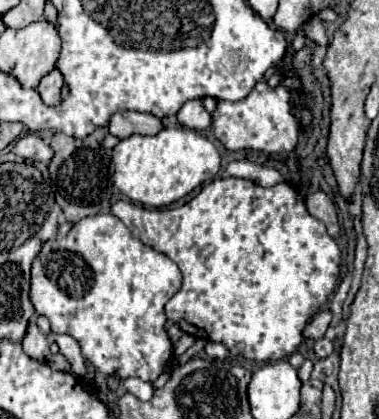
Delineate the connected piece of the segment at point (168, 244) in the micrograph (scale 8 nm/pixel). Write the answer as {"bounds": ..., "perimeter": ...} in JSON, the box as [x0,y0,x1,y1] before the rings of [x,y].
{"bounds":[112,178,340,362],"perimeter":[[[220,178],[220,180],[206,184],[198,196],[194,196],[190,202],[186,202],[184,206],[178,206],[178,208],[144,208],[138,204],[132,204],[132,202],[118,200],[112,206],[112,214],[118,216],[130,228],[134,238],[142,240],[146,246],[154,248],[156,252],[166,254],[170,260],[174,260],[178,264],[178,268],[182,272],[182,286],[166,304],[166,318],[176,322],[186,334],[190,334],[194,338],[204,338],[204,340],[226,344],[232,356],[244,356],[244,358],[256,360],[256,362],[272,362],[272,360],[288,358],[302,342],[304,326],[324,306],[328,294],[334,290],[334,286],[338,282],[340,250],[338,250],[336,242],[328,236],[324,222],[308,214],[306,204],[304,204],[304,196],[298,190],[294,190],[288,182],[280,182],[276,186],[264,188],[264,186],[256,186],[254,182],[248,182],[242,178]]]}

